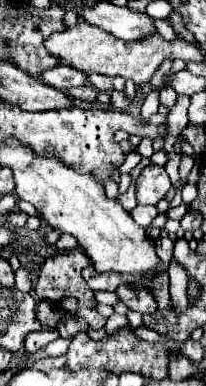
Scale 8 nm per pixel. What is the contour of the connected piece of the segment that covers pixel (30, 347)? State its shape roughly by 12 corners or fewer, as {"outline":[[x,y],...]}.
{"outline":[[54,328],[28,334],[24,350],[36,352],[60,334]]}

